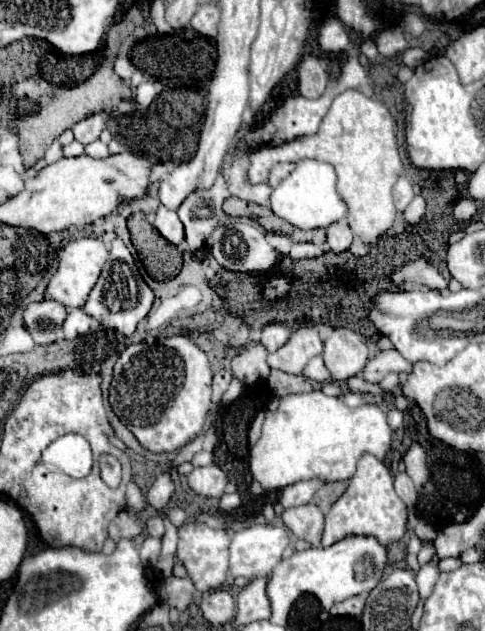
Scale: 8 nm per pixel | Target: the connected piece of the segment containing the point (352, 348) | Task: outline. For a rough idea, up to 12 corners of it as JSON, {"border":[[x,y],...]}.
{"border":[[337,327],[323,359],[333,381],[363,371],[369,349],[359,333]]}

